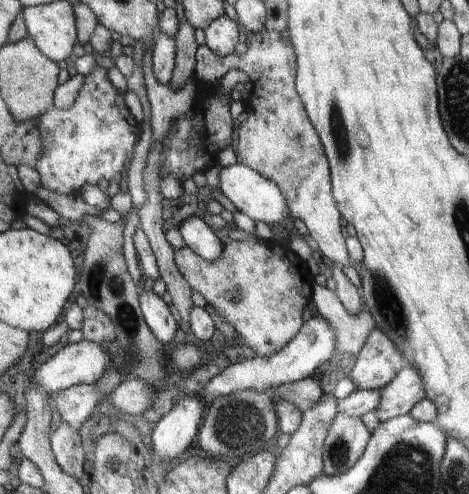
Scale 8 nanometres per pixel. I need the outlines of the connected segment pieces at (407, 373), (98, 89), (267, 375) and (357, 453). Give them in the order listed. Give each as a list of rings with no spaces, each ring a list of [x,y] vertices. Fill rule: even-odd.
[[[407,364],[382,390],[380,390],[379,406],[374,411],[381,422],[400,415],[408,415],[413,406],[416,406],[425,397],[423,378],[418,371],[410,364]]]
[[[96,66],[86,76],[76,104],[68,110],[52,108],[49,113],[40,118],[40,128],[45,140],[45,155],[41,158],[37,169],[42,175],[43,186],[67,195],[81,194],[87,185],[97,185],[104,178],[119,184],[122,172],[135,158],[136,147],[142,134],[141,123],[128,108],[126,96],[120,94],[118,88],[112,84],[108,69],[100,66]]]
[[[320,315],[313,316],[301,326],[300,332],[282,350],[268,357],[245,355],[240,362],[230,364],[223,372],[214,375],[198,394],[202,402],[209,406],[218,397],[250,389],[264,393],[268,388],[277,389],[302,379],[313,377],[317,366],[328,362],[334,354],[336,343],[332,327]]]
[[[339,411],[330,428],[323,444],[323,474],[328,476],[341,475],[360,460],[370,440],[371,432],[362,422],[361,417],[349,417]]]

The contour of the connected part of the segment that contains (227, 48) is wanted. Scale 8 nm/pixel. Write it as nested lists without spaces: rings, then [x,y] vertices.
[[[226,14],[211,22],[211,25],[205,30],[205,44],[219,57],[231,55],[238,38],[240,38],[238,26]]]

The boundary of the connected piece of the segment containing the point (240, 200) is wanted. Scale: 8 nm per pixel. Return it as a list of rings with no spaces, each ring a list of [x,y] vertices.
[[[242,163],[222,167],[219,172],[219,181],[218,187],[226,198],[234,203],[238,211],[250,216],[256,223],[263,222],[270,225],[279,222],[285,224],[291,217],[280,189],[274,182],[264,178],[264,175],[252,170],[252,167],[244,166]]]

